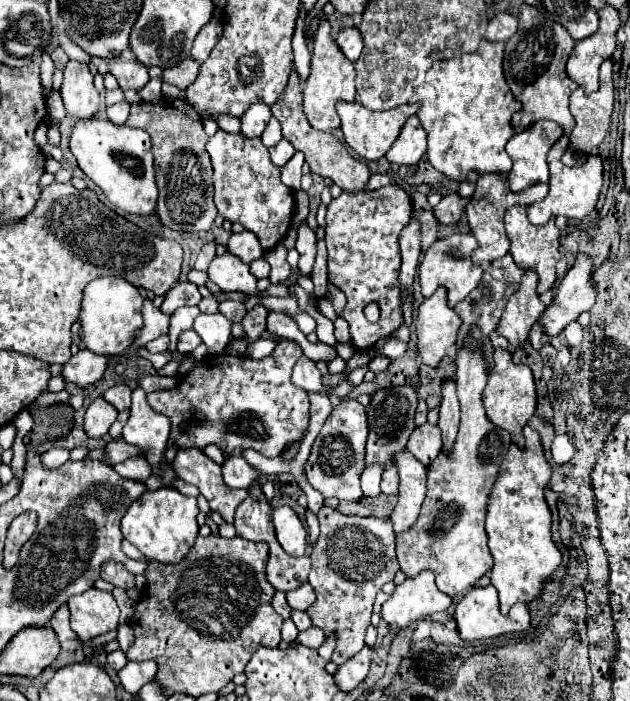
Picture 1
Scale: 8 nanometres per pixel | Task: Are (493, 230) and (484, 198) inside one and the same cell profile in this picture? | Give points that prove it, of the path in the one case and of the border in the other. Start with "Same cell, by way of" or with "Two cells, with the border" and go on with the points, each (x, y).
Same cell, by way of (484, 217)

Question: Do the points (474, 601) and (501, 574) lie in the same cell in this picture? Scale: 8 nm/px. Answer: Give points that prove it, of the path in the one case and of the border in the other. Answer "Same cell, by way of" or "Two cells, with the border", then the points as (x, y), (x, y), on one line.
Two cells, with the border (491, 584), (497, 589), (499, 595), (499, 606), (502, 615), (508, 616), (510, 609), (513, 608), (515, 604), (526, 604)

